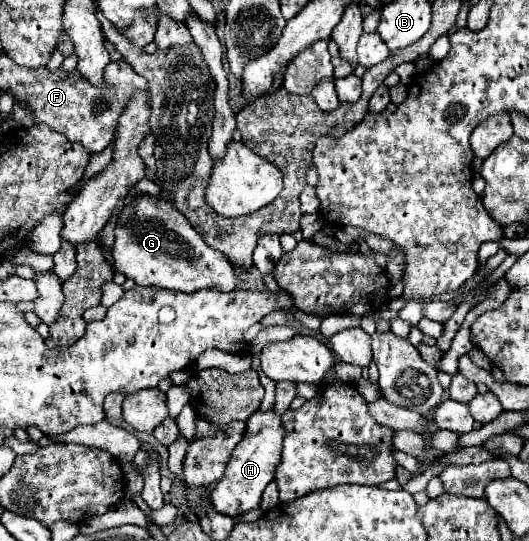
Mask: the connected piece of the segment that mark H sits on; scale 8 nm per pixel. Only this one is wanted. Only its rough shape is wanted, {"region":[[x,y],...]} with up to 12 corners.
{"region":[[272,409],[246,421],[224,477],[218,513],[236,519],[260,507],[284,441]]}

